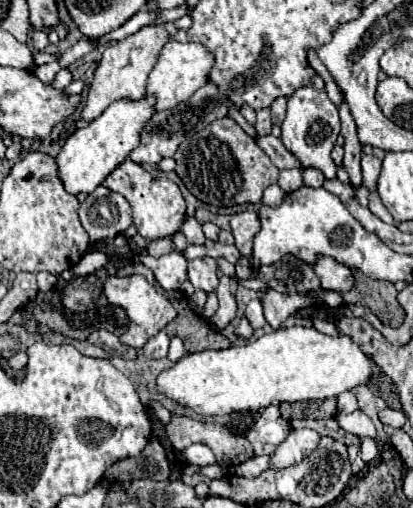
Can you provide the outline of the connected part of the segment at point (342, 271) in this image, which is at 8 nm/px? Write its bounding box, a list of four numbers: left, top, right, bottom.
[312,255,354,293]

